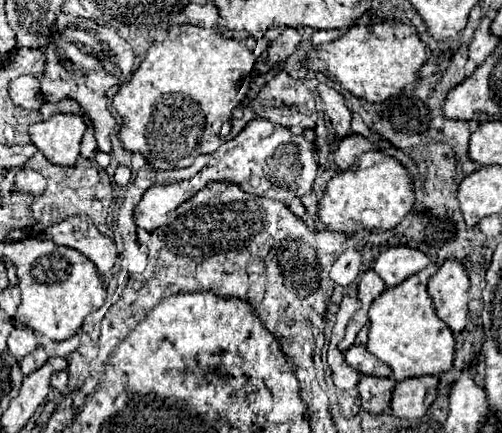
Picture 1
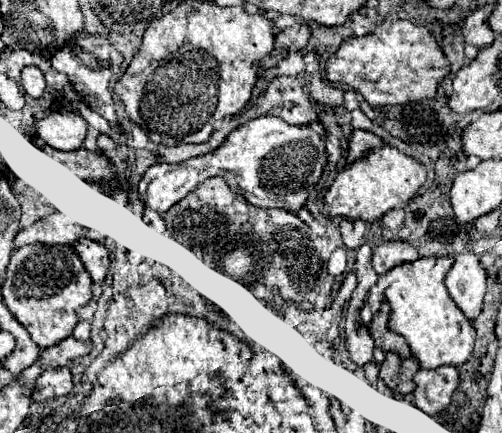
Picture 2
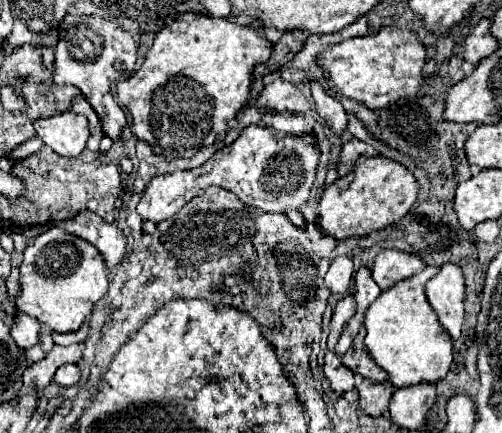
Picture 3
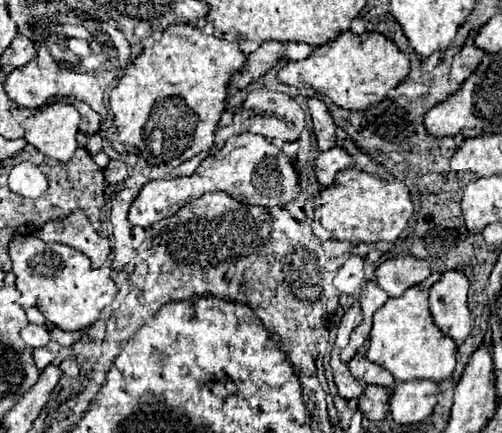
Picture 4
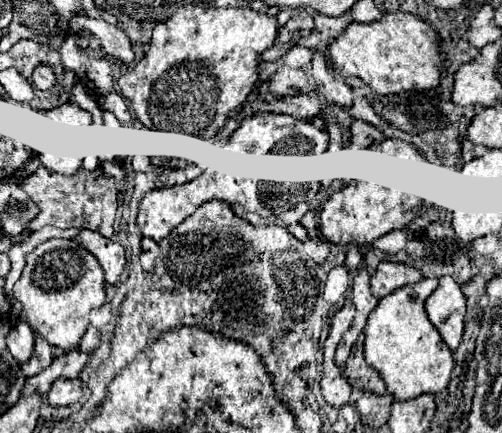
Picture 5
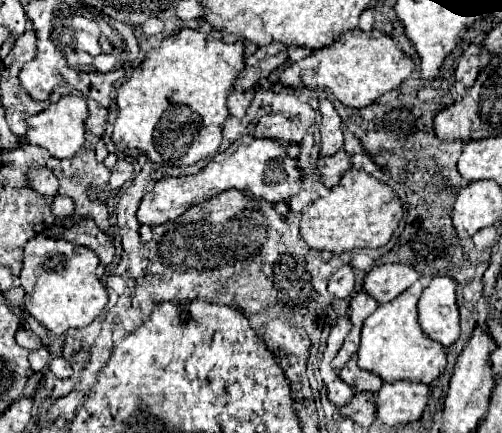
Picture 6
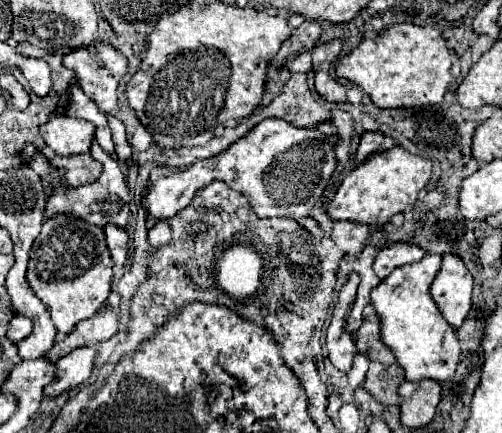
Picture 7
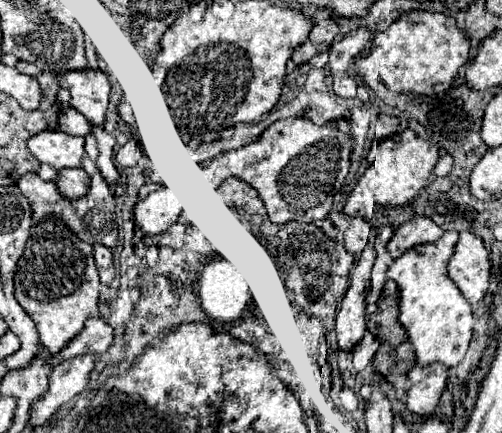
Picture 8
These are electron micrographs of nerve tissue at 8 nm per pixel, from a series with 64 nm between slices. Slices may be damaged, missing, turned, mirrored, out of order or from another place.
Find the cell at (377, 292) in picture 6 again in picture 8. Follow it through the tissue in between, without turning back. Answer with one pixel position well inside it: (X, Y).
(423, 230)

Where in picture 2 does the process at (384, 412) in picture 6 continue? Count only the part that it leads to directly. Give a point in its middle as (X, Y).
(434, 388)

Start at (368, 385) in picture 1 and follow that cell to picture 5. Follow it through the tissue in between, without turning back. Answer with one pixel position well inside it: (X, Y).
(375, 410)

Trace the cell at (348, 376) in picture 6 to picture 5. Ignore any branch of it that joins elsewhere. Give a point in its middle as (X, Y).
(361, 376)

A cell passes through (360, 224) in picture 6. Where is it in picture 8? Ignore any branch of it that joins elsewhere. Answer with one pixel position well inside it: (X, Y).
(392, 172)

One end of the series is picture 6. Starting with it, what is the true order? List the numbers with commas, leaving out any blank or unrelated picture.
6, 4, 1, 3, 5, 2, 7, 8

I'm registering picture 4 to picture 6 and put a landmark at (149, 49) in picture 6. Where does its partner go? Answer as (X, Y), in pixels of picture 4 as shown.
(140, 51)

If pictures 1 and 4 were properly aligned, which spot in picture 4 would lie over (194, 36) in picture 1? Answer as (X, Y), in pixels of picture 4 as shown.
(190, 30)

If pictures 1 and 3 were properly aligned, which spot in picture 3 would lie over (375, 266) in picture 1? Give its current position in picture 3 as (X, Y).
(370, 274)

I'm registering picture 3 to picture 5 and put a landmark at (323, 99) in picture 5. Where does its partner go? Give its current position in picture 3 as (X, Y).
(320, 114)

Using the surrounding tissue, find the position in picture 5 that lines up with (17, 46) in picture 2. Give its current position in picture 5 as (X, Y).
(27, 38)

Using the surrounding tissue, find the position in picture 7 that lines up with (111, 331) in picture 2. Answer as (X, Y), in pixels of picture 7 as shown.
(129, 316)

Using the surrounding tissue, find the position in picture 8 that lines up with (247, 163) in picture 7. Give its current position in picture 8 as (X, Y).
(261, 164)

